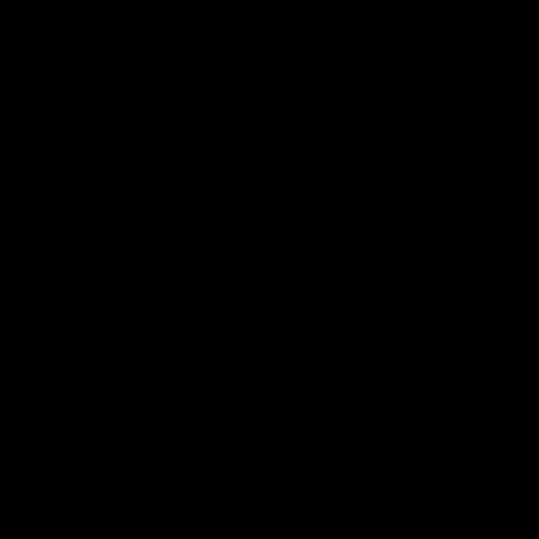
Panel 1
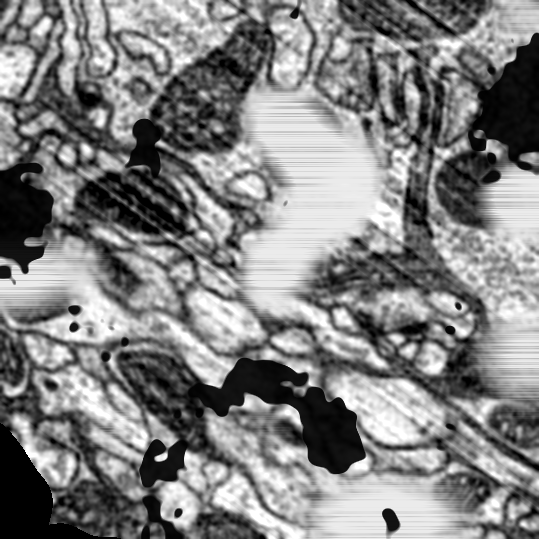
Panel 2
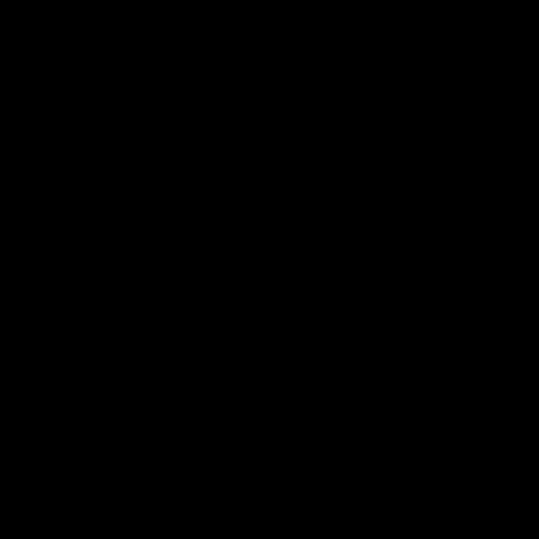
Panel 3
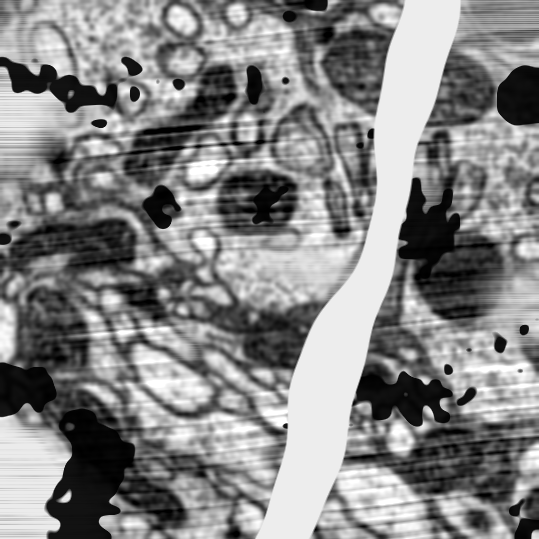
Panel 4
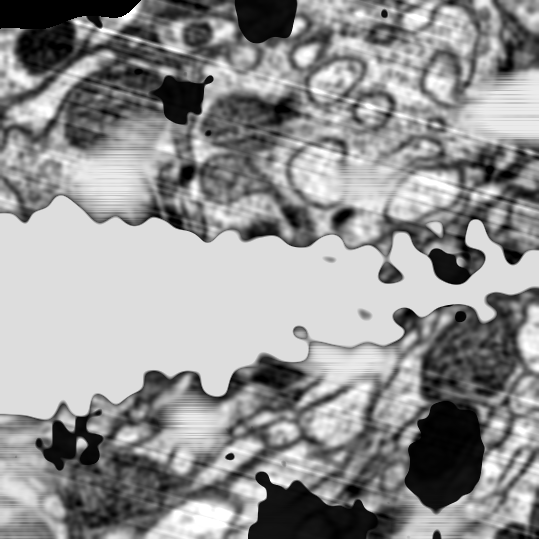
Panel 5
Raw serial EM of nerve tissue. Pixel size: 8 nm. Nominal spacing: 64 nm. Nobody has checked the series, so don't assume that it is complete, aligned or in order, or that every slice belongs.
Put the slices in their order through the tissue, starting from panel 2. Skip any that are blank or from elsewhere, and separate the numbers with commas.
2, 4, 5

